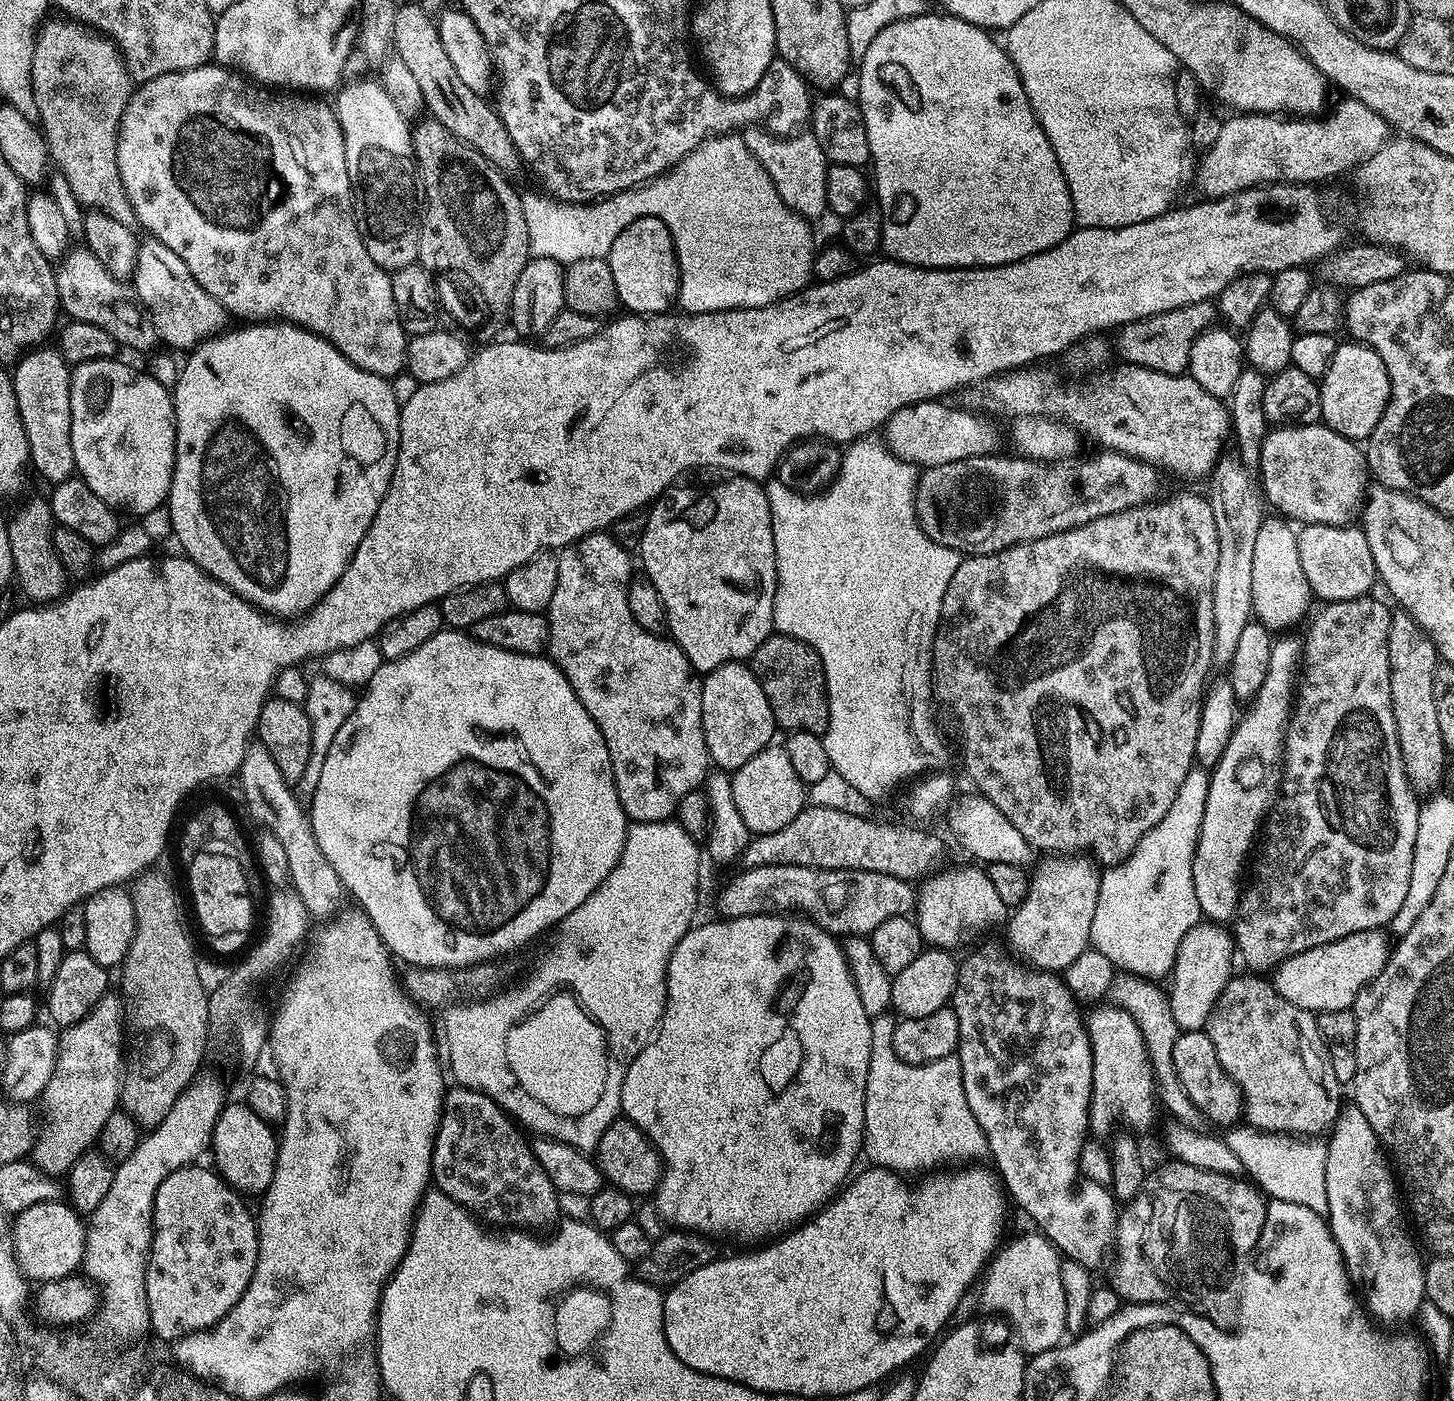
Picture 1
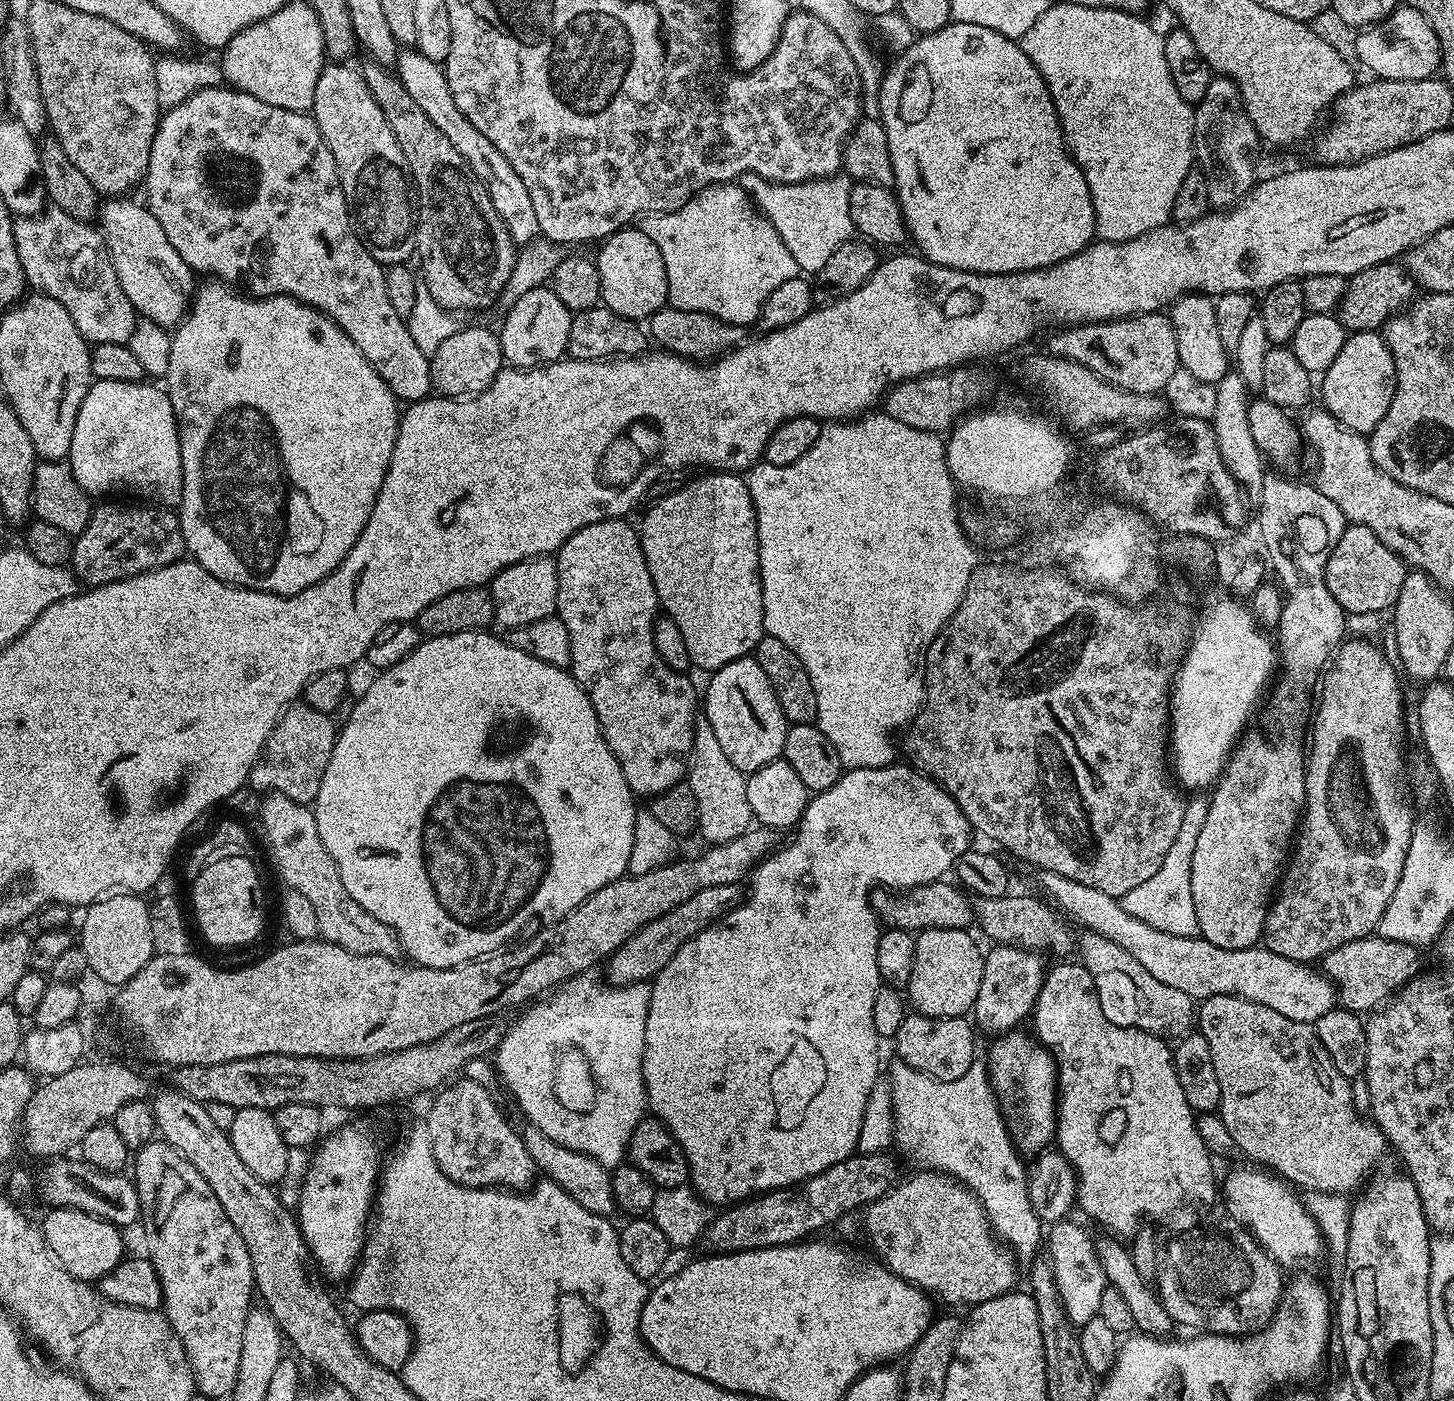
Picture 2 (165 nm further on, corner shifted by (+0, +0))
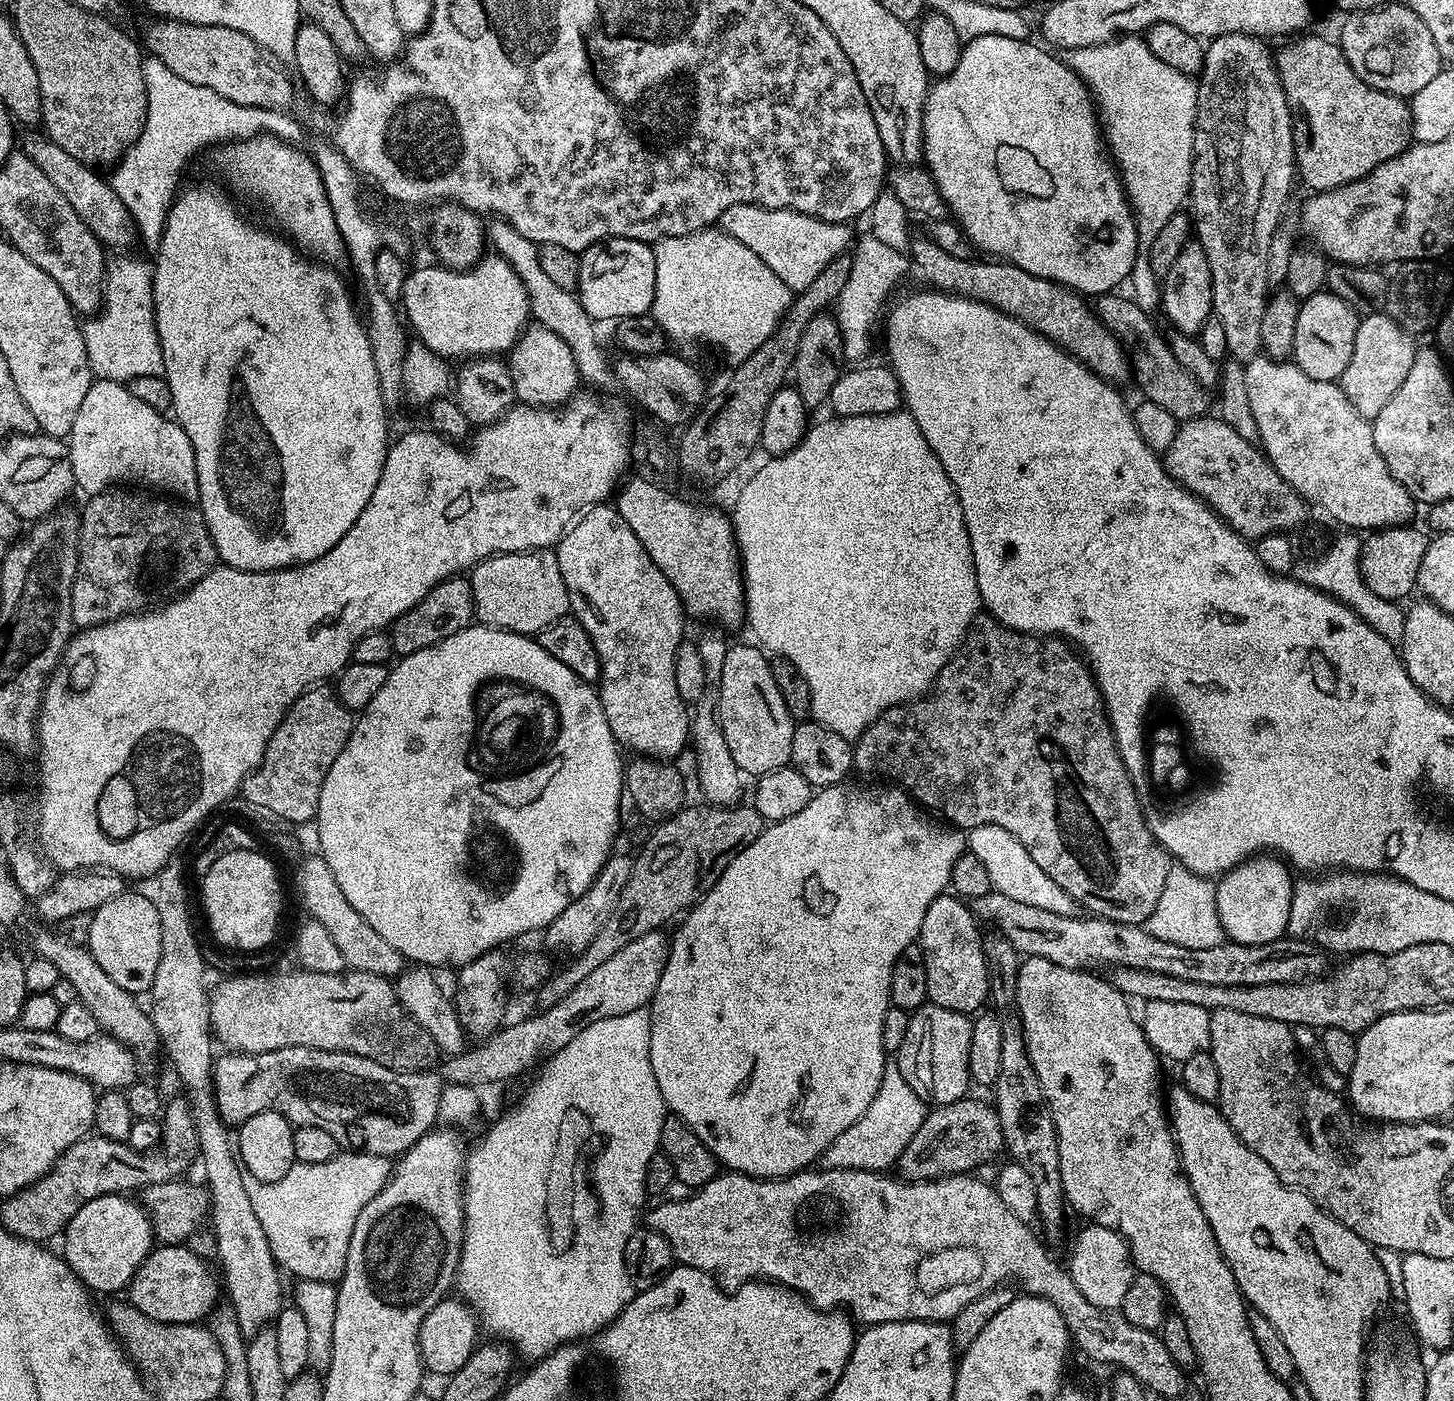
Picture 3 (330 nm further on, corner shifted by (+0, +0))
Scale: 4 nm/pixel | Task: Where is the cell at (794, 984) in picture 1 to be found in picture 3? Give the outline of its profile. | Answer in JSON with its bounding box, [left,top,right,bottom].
[650,783,966,1180]

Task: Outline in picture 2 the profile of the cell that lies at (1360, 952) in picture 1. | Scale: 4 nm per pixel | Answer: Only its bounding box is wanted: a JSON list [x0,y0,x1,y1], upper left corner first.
[1038,872,1337,1025]

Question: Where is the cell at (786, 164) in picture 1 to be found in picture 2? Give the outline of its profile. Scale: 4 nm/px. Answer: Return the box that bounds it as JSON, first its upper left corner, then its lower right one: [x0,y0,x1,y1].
[742,172,854,274]

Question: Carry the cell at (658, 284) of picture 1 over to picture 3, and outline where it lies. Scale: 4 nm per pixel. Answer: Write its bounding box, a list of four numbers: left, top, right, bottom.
[580,236,656,322]

